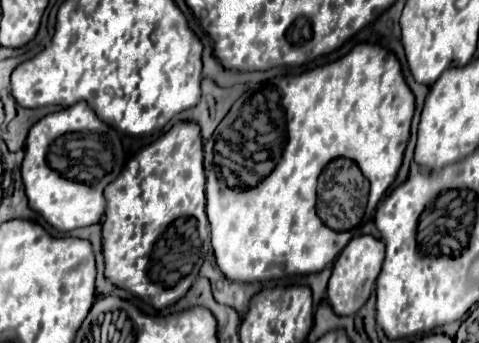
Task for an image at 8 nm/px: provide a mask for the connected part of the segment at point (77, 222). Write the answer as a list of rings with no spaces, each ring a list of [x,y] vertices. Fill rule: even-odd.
[[[78,101],[72,107],[48,113],[38,123],[34,123],[28,131],[24,151],[26,155],[22,161],[22,181],[26,187],[28,203],[34,211],[38,211],[58,231],[72,231],[100,221],[106,207],[102,191],[110,181],[118,177],[126,163],[126,155],[122,149],[120,133],[110,125],[104,125],[104,121],[92,113],[86,101]]]

